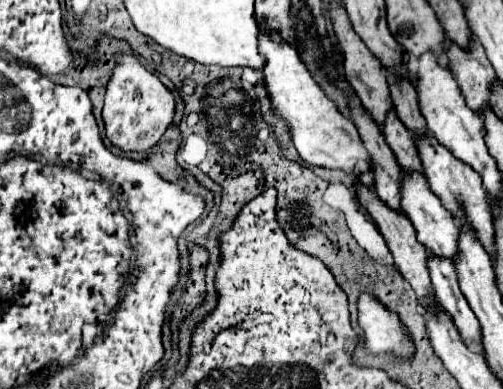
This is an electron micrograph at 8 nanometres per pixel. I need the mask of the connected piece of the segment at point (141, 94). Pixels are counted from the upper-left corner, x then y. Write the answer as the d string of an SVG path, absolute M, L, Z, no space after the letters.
M116 53L114 69L106 85L106 109L108 111L102 111L102 119L108 139L124 151L146 151L172 125L176 99L172 91L154 73L150 73L134 53Z

